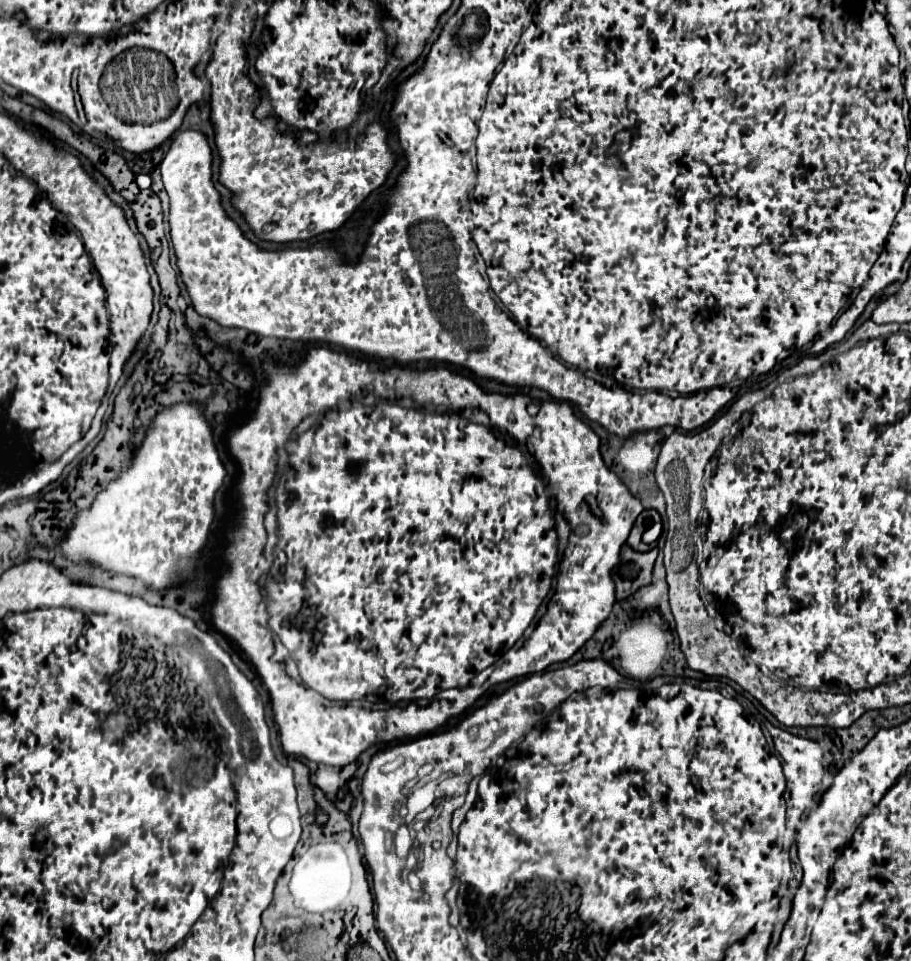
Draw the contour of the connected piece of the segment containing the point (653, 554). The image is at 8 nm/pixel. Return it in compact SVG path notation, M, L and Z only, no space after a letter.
M627 544L621 548L619 566L613 570L615 598L623 600L651 582L651 570L657 558L657 548L649 552L635 552Z

